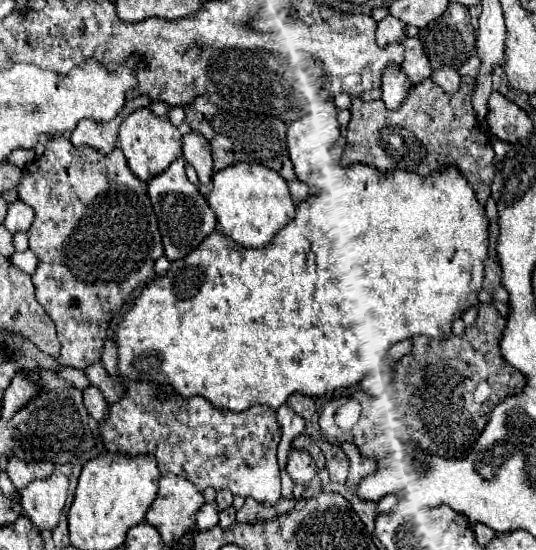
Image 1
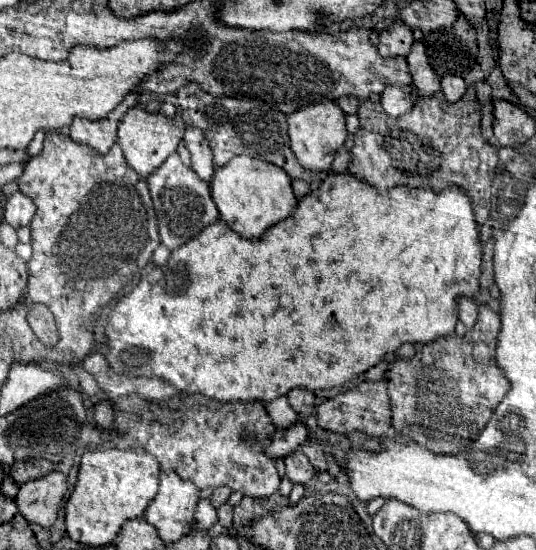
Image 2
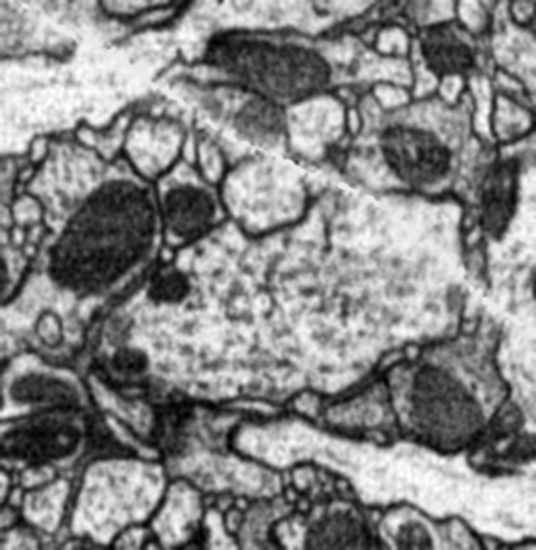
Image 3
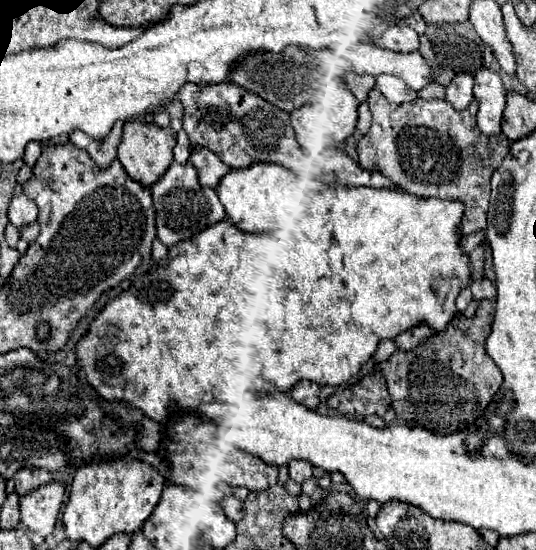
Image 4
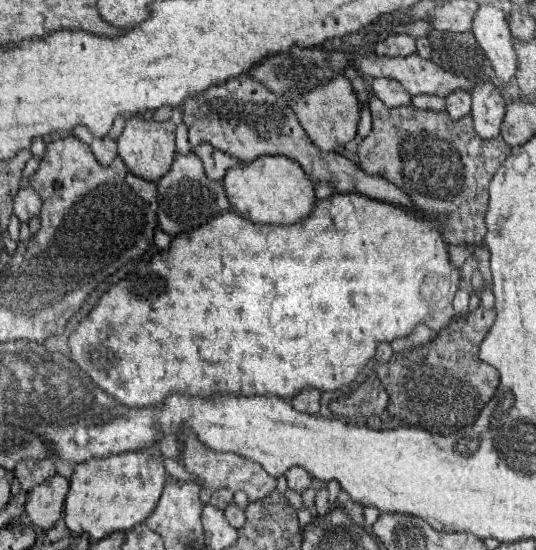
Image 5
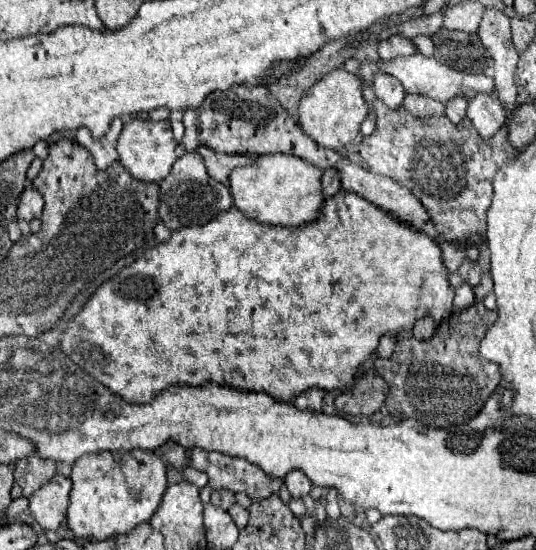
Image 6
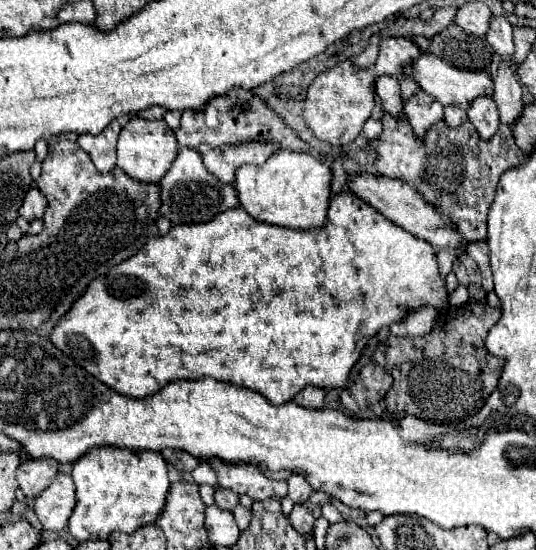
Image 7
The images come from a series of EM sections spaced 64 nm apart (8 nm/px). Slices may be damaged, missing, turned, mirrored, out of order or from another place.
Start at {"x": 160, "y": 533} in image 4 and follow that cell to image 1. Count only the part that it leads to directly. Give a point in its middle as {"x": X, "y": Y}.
{"x": 174, "y": 514}

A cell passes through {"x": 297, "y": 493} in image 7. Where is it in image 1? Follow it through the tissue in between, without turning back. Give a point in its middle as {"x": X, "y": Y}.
{"x": 302, "y": 468}

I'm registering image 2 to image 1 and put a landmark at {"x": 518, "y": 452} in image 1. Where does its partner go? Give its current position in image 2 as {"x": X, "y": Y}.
{"x": 520, "y": 458}

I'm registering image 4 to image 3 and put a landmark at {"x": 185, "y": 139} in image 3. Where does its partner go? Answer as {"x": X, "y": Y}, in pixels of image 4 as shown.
{"x": 177, "y": 142}

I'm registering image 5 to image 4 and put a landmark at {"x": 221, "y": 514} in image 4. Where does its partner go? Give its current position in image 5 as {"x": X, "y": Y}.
{"x": 220, "y": 521}

